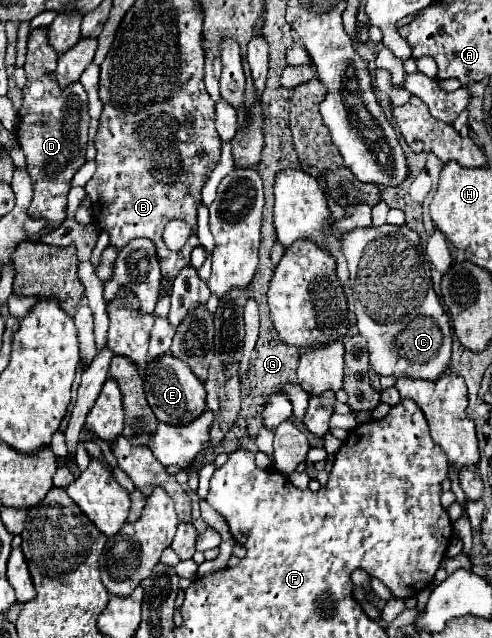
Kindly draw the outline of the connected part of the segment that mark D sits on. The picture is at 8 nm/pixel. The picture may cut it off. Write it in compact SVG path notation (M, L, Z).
M34 29L32 35L28 37L28 55L24 63L24 71L28 77L28 83L24 87L24 101L20 107L20 121L16 127L16 137L20 143L20 149L26 155L26 167L28 173L34 181L34 199L28 209L28 215L32 219L44 219L52 229L58 229L62 221L66 219L66 195L70 191L70 181L74 173L80 169L80 165L86 161L86 143L88 143L88 101L86 101L86 91L80 83L74 83L66 89L60 89L56 83L56 61L58 53L46 45L46 29Z

